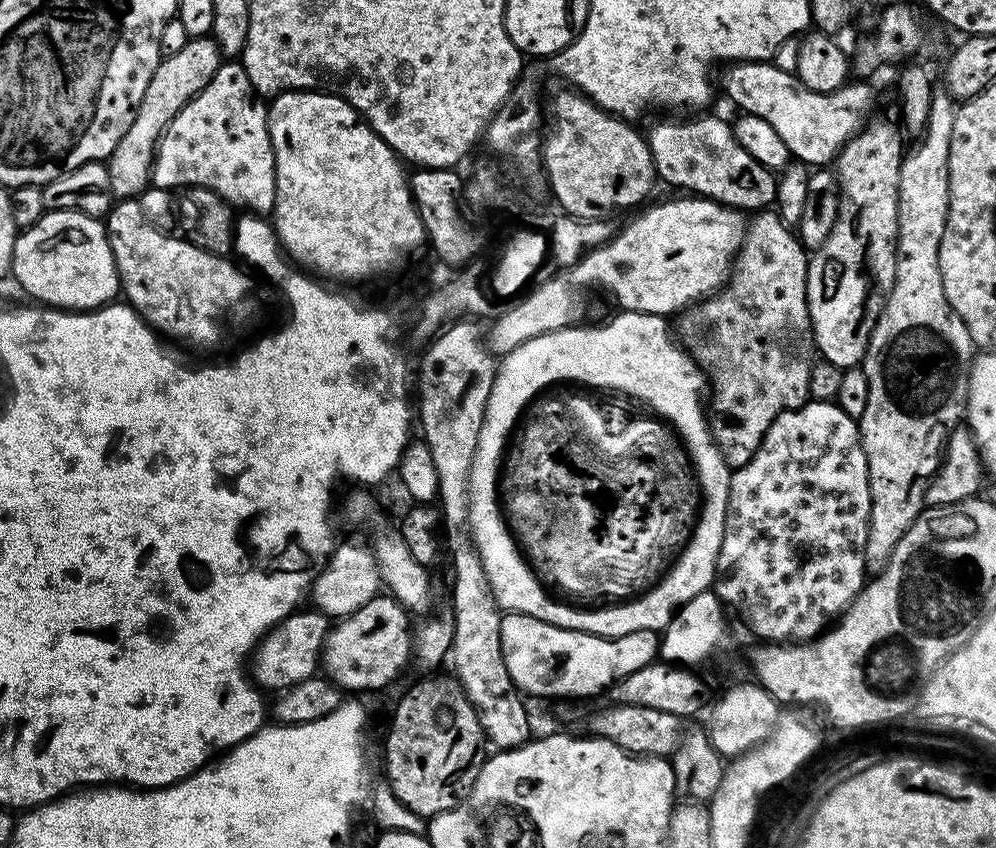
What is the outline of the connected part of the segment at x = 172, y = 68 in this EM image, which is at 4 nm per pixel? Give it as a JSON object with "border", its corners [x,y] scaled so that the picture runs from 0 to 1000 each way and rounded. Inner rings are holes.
{"border":[[[209,42],[190,45],[179,64],[171,64],[162,70],[159,83],[155,83],[155,92],[151,92],[151,101],[147,101],[147,111],[143,111],[143,120],[137,131],[131,153],[106,192],[110,205],[112,230],[116,233],[137,233],[145,221],[150,221],[153,206],[153,190],[157,186],[157,172],[161,160],[168,153],[169,146],[206,104],[221,81],[223,67],[221,53]]]}

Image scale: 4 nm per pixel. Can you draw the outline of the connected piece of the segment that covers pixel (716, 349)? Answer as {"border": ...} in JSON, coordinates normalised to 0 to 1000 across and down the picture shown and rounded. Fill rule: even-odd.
{"border":[[[763,248],[759,255],[750,261],[747,270],[747,284],[743,287],[743,296],[739,298],[737,308],[737,320],[732,324],[726,340],[718,347],[686,364],[682,369],[683,396],[686,409],[692,420],[703,430],[708,445],[713,446],[713,462],[715,458],[715,486],[713,481],[713,504],[715,517],[719,520],[720,528],[727,537],[727,546],[732,553],[738,554],[749,550],[753,540],[761,531],[769,507],[787,486],[794,481],[803,481],[811,471],[811,452],[813,450],[813,436],[817,423],[817,402],[815,399],[815,381],[813,380],[813,366],[809,356],[809,323],[811,322],[812,298],[806,288],[803,287],[802,277],[792,265],[787,263],[783,251],[778,248]]]}

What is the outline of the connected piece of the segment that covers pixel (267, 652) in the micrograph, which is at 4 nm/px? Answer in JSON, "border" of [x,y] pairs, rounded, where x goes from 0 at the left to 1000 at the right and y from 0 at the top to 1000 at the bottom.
{"border":[[[320,719],[305,721],[294,722],[257,761],[257,768],[251,775],[251,797],[262,813],[294,811],[318,796],[323,783],[325,758],[329,756],[331,731]]]}

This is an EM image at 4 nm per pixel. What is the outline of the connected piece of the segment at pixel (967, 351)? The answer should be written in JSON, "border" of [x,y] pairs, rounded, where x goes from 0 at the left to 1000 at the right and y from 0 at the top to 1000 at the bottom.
{"border":[[[937,107],[934,113],[932,125],[932,142],[928,146],[928,153],[923,162],[924,165],[916,176],[911,176],[910,183],[904,190],[904,213],[902,215],[902,276],[900,277],[900,331],[894,342],[891,354],[888,355],[888,364],[884,367],[884,373],[880,376],[878,389],[871,400],[871,412],[865,426],[865,435],[872,453],[872,463],[869,465],[868,486],[861,494],[863,501],[863,520],[869,535],[869,550],[871,551],[871,563],[873,564],[873,620],[871,621],[871,638],[867,650],[867,667],[872,676],[883,677],[894,663],[902,639],[914,625],[914,620],[928,603],[928,584],[932,577],[931,570],[940,560],[940,553],[944,551],[946,534],[949,524],[952,522],[952,514],[969,494],[970,478],[972,475],[972,440],[974,430],[978,423],[978,407],[966,375],[962,375],[960,367],[954,361],[950,347],[946,342],[946,323],[944,322],[944,310],[942,300],[944,298],[944,287],[946,276],[950,271],[952,261],[952,249],[954,248],[954,200],[952,199],[952,186],[954,184],[954,158],[958,151],[958,126],[957,114],[951,107]]]}

